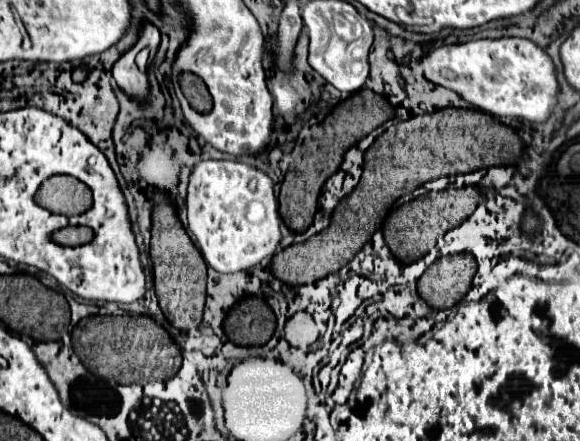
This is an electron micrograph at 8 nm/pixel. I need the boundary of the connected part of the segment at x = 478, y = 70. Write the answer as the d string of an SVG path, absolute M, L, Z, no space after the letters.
M503 37L469 41L469 45L443 45L429 51L421 59L421 67L427 81L457 91L463 99L495 117L509 115L543 123L551 115L553 103L557 103L559 83L553 61L529 39Z

